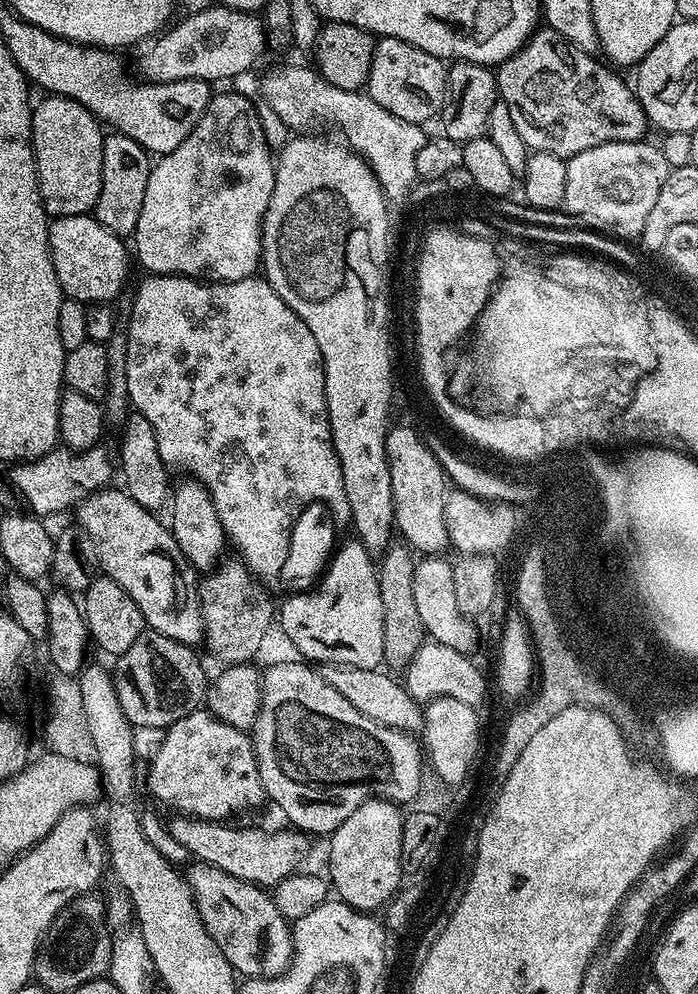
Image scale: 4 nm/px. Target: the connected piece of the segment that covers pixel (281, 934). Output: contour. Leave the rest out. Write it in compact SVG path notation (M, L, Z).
M193 863L193 868L186 872L192 895L196 897L198 914L214 942L218 942L218 950L226 954L226 962L244 978L267 978L280 976L290 966L292 961L292 929L289 921L278 910L275 899L259 884L247 884L244 880L238 880L218 870L209 864Z

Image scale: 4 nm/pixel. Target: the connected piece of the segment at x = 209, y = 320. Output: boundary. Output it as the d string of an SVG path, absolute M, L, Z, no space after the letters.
M148 274L143 277L145 280L136 288L136 297L132 300L132 313L128 316L128 325L126 331L128 334L128 349L126 350L126 386L128 387L128 398L131 407L135 411L140 412L146 418L146 422L150 422L150 426L154 426L154 434L158 434L158 452L162 454L162 462L173 473L189 472L193 481L204 485L204 489L212 495L214 502L214 510L218 510L218 518L224 527L224 534L229 545L236 547L235 555L244 561L244 565L251 570L252 575L261 582L279 581L282 566L286 566L286 558L288 552L292 549L292 527L296 524L298 514L306 506L311 504L325 504L329 512L337 521L349 519L348 503L346 502L346 490L342 486L342 470L338 466L338 458L336 451L332 448L332 435L330 434L330 426L328 425L328 411L326 410L326 398L324 397L324 359L318 350L318 342L314 342L314 334L310 334L310 326L306 326L306 322L302 322L302 318L298 318L298 314L294 314L294 310L290 310L290 306L286 306L286 302L282 302L282 298L274 290L274 286L270 286L267 279L261 278L259 275L250 278L242 278L238 282L201 282L199 279L191 276L157 276Z

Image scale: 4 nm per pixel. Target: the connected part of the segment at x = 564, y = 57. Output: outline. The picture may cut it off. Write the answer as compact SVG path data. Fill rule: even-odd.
M540 26L522 48L495 69L499 99L509 107L514 127L528 150L571 158L582 154L582 150L590 150L606 142L634 142L649 135L648 115L644 113L629 81L627 84L618 73L611 72L616 70L599 64L596 58L593 53L583 52L578 46L562 38L562 34L558 34L553 28Z

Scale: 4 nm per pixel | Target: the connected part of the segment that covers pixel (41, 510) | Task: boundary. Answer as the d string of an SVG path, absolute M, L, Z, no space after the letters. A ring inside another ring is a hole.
M104 446L80 450L53 450L39 460L20 462L6 477L7 483L29 504L35 515L49 518L55 512L75 509L81 500L87 500L94 492L109 487L113 483L114 456L104 449Z

